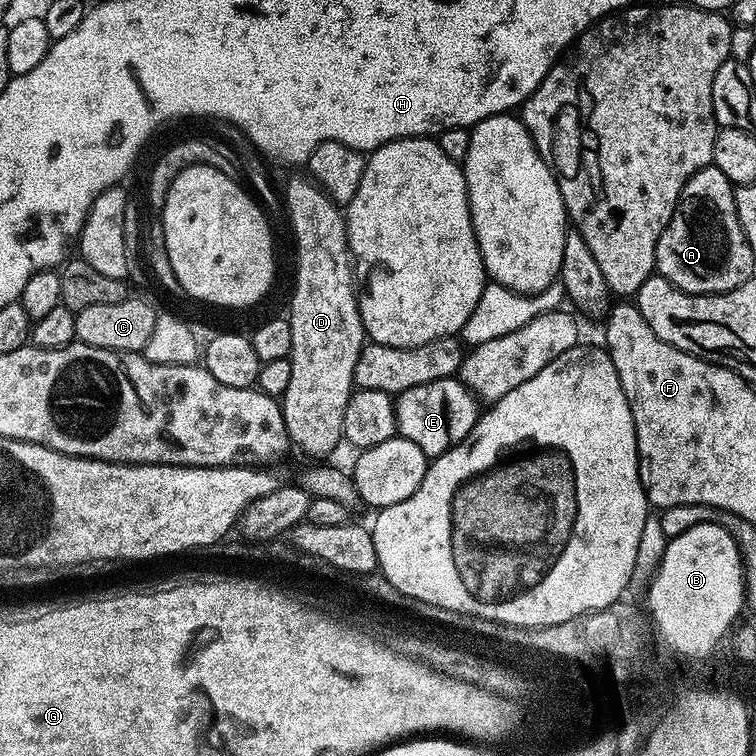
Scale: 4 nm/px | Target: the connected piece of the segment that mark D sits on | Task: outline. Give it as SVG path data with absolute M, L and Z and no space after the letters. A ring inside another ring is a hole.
M301 176L290 177L284 194L282 190L288 220L292 223L292 236L296 239L296 289L286 313L292 343L288 360L290 382L282 397L282 407L289 441L312 456L324 456L335 450L336 443L341 443L342 418L354 391L356 367L366 343L366 333L360 317L358 288L354 283L354 261L348 250L345 213L311 179Z

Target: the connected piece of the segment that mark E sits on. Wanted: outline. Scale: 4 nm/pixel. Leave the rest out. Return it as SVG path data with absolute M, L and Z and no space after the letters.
M451 376L401 392L394 403L399 435L414 442L414 446L418 446L418 450L425 452L429 458L440 456L452 445L465 440L478 419L477 397L463 381Z

